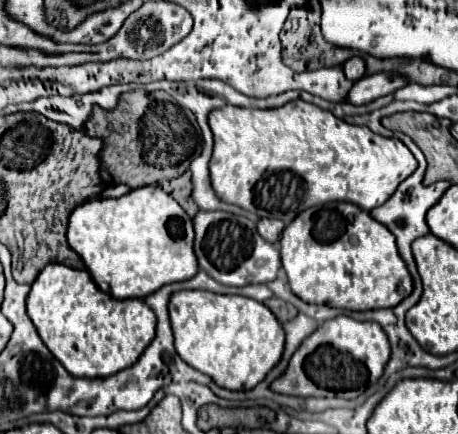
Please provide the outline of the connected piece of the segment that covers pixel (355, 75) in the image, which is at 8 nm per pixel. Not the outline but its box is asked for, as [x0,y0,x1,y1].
[344,57,366,81]

